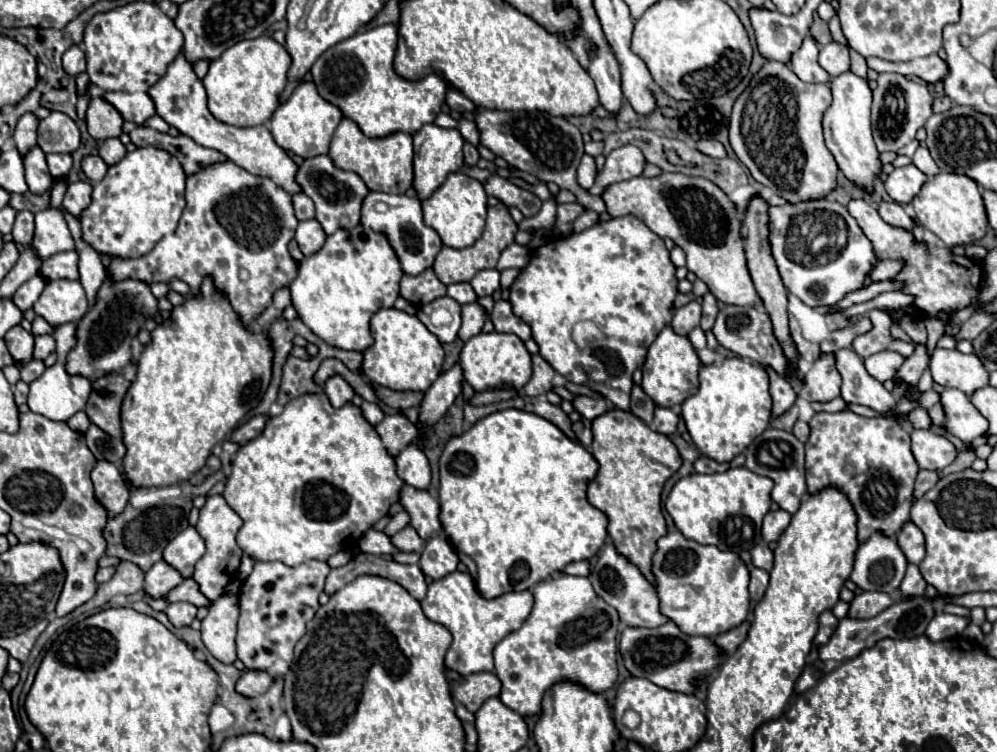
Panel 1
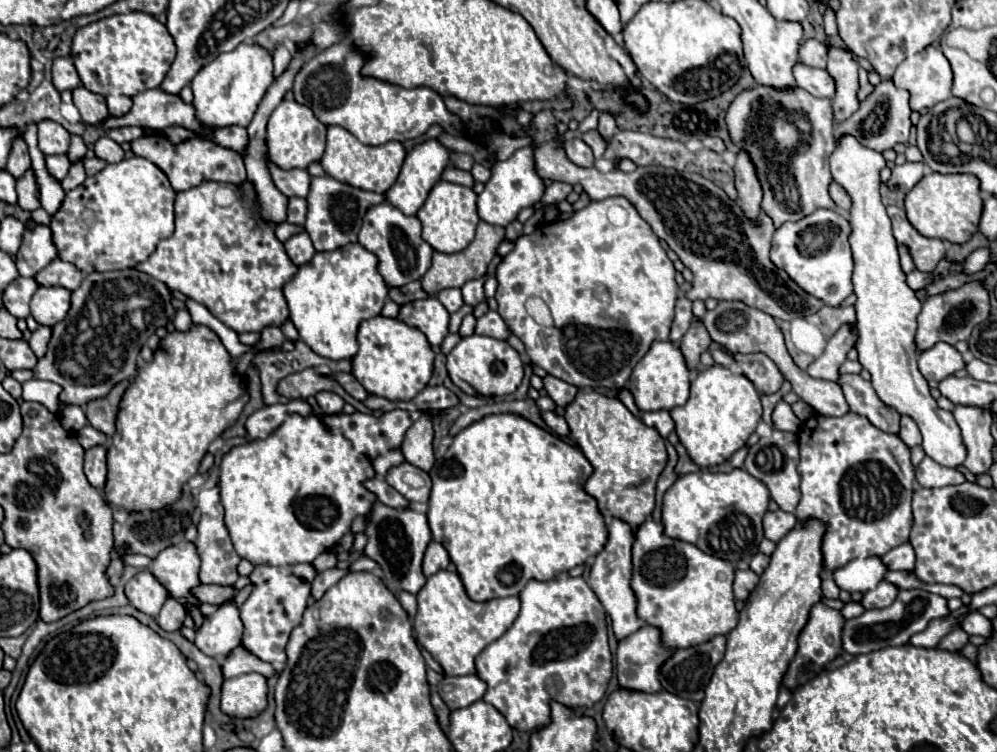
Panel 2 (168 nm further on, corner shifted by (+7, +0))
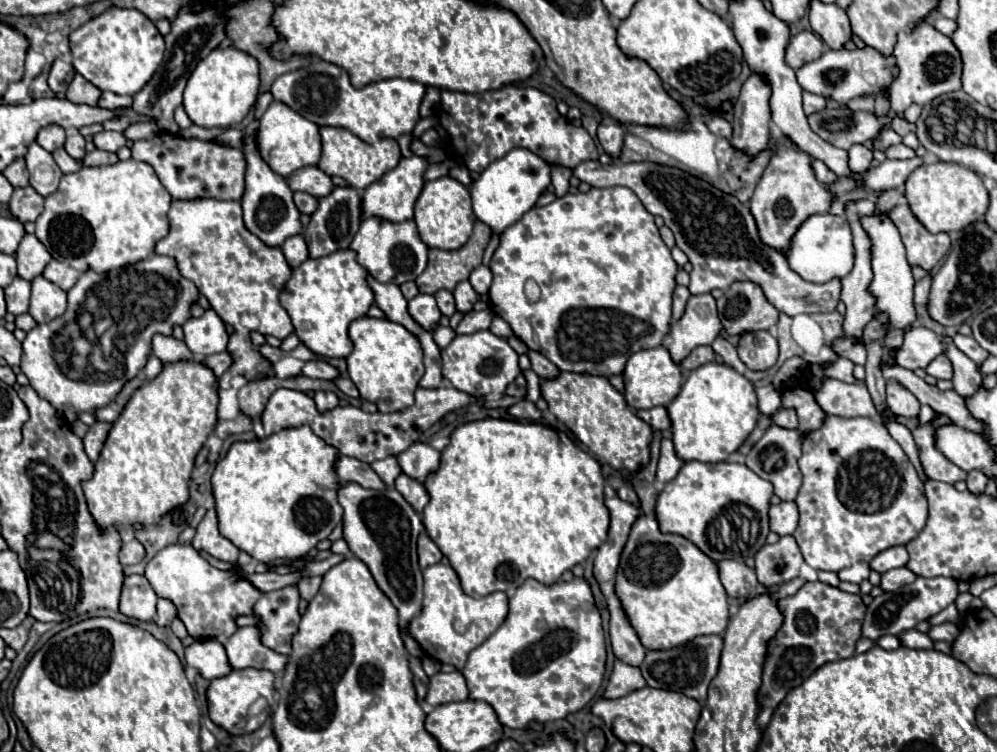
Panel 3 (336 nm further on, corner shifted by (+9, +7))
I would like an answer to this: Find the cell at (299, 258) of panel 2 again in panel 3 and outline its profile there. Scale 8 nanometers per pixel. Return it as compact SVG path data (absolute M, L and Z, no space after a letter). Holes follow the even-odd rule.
M302 235L288 237L282 245L282 251L284 251L284 257L292 269L296 269L302 261L308 259L308 247L306 247L306 241Z

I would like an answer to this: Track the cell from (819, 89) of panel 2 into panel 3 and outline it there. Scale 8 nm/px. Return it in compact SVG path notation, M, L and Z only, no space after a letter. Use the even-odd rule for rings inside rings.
M864 47L864 49L842 49L842 51L826 51L820 59L802 65L796 71L798 83L804 91L822 95L822 97L830 97L834 101L838 101L840 105L846 105L850 99L858 97L858 95L866 95L866 93L878 93L880 87L890 87L892 77L896 75L896 65L894 65L894 57L882 57L880 53L876 53L876 49L872 47Z

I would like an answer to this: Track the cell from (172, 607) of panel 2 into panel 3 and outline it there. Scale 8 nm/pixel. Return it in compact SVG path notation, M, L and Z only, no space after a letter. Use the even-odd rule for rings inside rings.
M158 599L158 613L156 613L156 623L158 625L170 625L176 619L178 611L172 601L168 599Z

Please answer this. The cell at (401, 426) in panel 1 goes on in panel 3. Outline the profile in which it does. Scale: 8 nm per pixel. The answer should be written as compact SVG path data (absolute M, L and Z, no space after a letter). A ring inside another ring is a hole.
M394 455L392 457L386 457L386 459L380 459L380 461L374 461L372 463L372 469L380 475L380 479L388 487L392 487L394 485L394 479L400 475L400 465L398 465L398 461L396 461Z

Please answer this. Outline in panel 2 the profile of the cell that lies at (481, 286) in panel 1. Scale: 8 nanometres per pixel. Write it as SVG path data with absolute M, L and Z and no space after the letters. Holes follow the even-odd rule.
M486 278L470 280L470 282L466 282L466 284L462 286L462 298L464 298L464 304L468 304L468 306L476 306L476 304L480 304L480 302L486 300L486 296L484 296L484 288L482 288L484 280L486 280Z

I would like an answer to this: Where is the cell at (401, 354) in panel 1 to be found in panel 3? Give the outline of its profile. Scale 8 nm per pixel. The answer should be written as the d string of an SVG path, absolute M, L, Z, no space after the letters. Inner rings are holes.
M368 315L352 321L348 335L354 343L354 351L346 359L348 375L358 387L360 395L366 401L376 403L378 411L382 413L400 411L412 405L414 391L424 375L422 347L418 337L400 323L394 323L390 319L374 319Z

